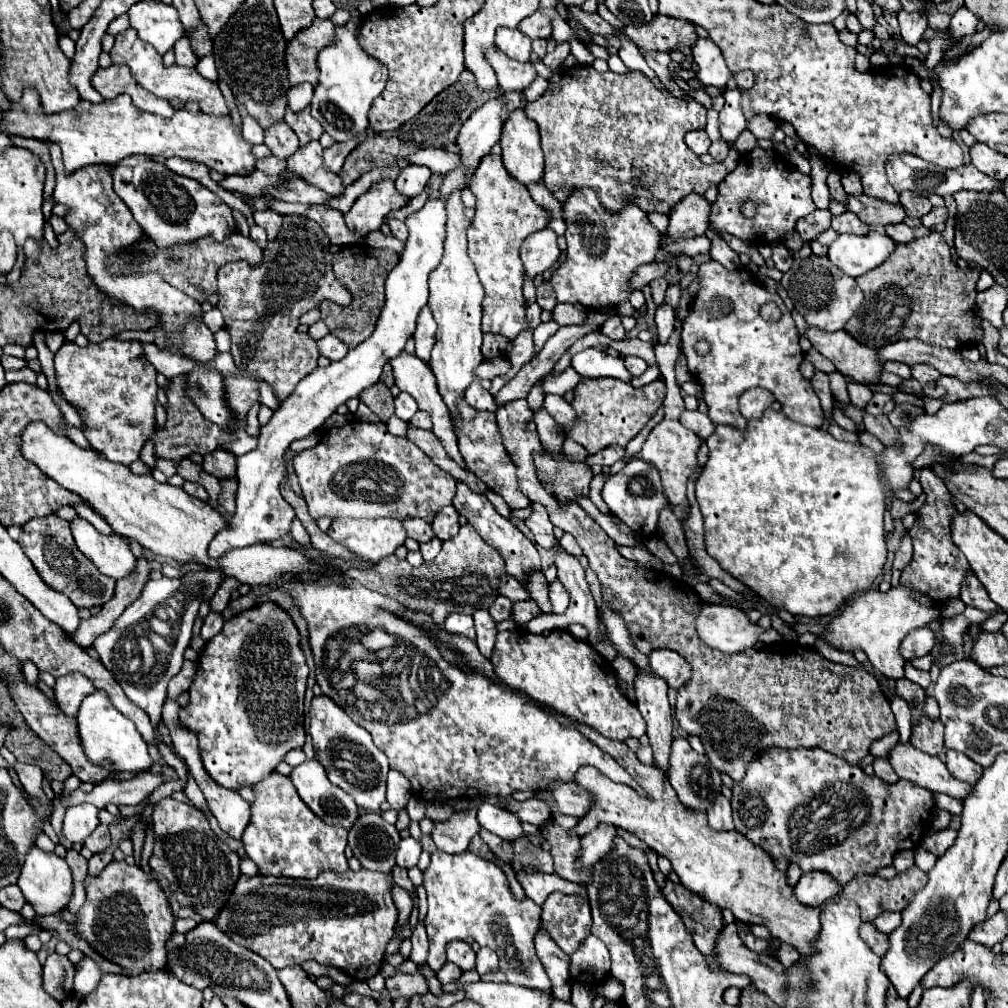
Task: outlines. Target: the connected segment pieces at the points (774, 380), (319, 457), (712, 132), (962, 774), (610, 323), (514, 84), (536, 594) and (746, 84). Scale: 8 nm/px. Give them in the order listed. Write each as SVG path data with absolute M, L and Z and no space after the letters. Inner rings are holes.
M714 260L702 264L698 276L702 278L702 288L694 296L686 326L682 326L682 352L688 360L690 374L704 390L710 420L746 430L746 418L738 412L738 398L748 388L760 386L776 396L788 418L806 426L820 426L824 412L810 382L798 370L804 354L798 344L796 324L782 298L758 286L748 272L728 272ZM766 302L776 302L782 310L778 322L766 322L760 316L760 308ZM700 340L710 344L710 352L704 356L694 348Z
M352 420L346 426L326 430L320 442L294 456L294 470L302 488L302 494L308 502L310 514L320 516L350 516L350 518L422 518L432 522L436 512L442 506L452 504L456 494L456 480L440 470L414 442L406 438L396 438L386 432L382 422L362 422Z
M708 110L706 132L708 132L710 140L718 140L720 138L720 122L718 122L718 112L716 110Z
M956 750L946 752L946 766L954 778L964 780L968 784L976 784L978 778L982 776L982 770L984 770L980 764L970 760L966 754L956 752Z
M614 312L614 314L602 324L600 332L606 334L608 338L612 338L612 340L626 340L626 330L624 330L624 326L622 326L622 322L620 322L620 314L618 314L618 312Z
M492 48L486 52L488 62L492 64L492 68L496 70L498 76L498 84L502 90L506 92L522 92L524 88L528 88L534 78L538 76L536 68L532 62L516 62L510 60L504 52L500 52L498 48Z
M538 570L536 572L528 572L526 580L524 580L524 586L528 588L532 600L540 606L540 610L550 614L552 606L550 606L550 600L548 600L548 582L546 582L544 574L538 572Z
M742 70L736 74L736 84L740 90L748 90L754 86L754 74L750 70Z

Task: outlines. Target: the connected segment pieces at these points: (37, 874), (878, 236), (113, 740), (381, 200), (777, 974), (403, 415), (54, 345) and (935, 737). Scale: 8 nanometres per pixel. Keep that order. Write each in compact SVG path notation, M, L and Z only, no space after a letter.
M32 846L26 854L26 860L20 870L18 886L24 894L24 898L34 906L38 916L56 914L66 908L70 896L72 896L72 874L64 858L60 858L56 852L44 852L38 846Z
M872 230L868 236L840 234L828 246L828 258L842 272L856 278L880 266L890 256L892 250L894 240L890 240L890 236L878 230Z
M96 690L84 698L78 712L78 734L82 750L92 764L110 764L114 772L144 772L154 764L152 756L148 754L148 744L142 742L142 736L136 732L134 722L126 720L126 716L122 716L110 704L110 698L102 690Z
M380 180L376 182L376 188L368 190L354 202L350 212L344 214L344 220L358 238L366 238L368 232L378 230L384 224L388 212L398 210L404 204L408 204L408 198L398 194L394 182Z
M726 924L722 936L718 938L718 962L728 972L736 974L748 974L752 978L752 984L770 996L778 1006L782 1006L782 990L784 990L784 966L776 956L766 956L766 954L756 954L748 950L740 936L736 924Z
M400 392L400 396L396 396L396 416L400 420L408 422L416 414L416 410L418 410L418 406L416 406L416 402L414 402L414 398L410 394Z
M46 332L46 346L48 346L52 352L56 352L64 342L66 342L66 338L64 338L62 332Z
M924 712L920 714L920 720L912 726L912 746L922 748L926 754L940 754L944 750L944 728L942 722L936 718L932 720Z

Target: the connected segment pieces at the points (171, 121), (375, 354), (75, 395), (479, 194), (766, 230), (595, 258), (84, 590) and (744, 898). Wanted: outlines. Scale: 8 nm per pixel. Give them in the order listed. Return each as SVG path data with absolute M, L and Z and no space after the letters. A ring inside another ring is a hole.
M24 90L20 102L12 104L10 112L2 116L2 130L6 134L18 134L24 138L50 140L62 148L62 158L66 172L74 172L88 164L110 164L124 160L132 154L146 154L156 158L178 156L184 160L202 162L220 174L240 174L246 176L256 168L258 158L252 154L252 144L242 136L242 122L236 126L232 116L210 116L204 112L192 114L186 108L178 108L172 118L162 118L158 114L144 112L132 104L128 94L120 94L114 100L104 100L100 104L80 102L74 112L44 114L38 94L34 90Z
M442 200L426 202L422 210L414 212L404 222L408 226L410 236L406 240L406 248L400 256L398 266L386 278L386 302L374 334L356 348L350 348L350 352L342 360L330 362L330 366L326 368L318 366L314 372L310 372L310 376L302 378L294 394L288 396L278 406L270 422L260 428L258 448L236 458L238 464L236 514L232 516L232 522L228 522L228 526L220 530L210 542L208 548L210 558L218 560L220 556L224 556L234 548L244 548L252 544L270 544L274 540L290 536L292 520L296 514L280 494L280 480L284 478L284 464L282 464L284 452L294 440L306 438L312 432L316 432L336 412L340 404L346 404L350 398L358 398L366 388L376 384L382 376L384 364L394 356L398 356L404 350L406 340L414 334L416 318L422 306L426 306L428 302L428 274L442 260L444 224L446 224L446 210Z
M112 338L88 346L66 342L54 356L54 368L64 398L88 412L86 438L90 446L112 462L128 466L138 460L144 442L156 432L158 396L158 372L144 358L140 342L116 342Z
M486 154L472 176L468 186L476 196L476 216L468 228L468 254L476 264L480 282L486 290L482 300L482 330L502 334L508 338L518 336L520 330L528 328L524 310L526 300L522 296L524 268L520 260L520 246L524 238L532 232L538 232L550 224L550 214L532 200L530 192L514 180L504 164L502 156Z
M754 148L752 152L744 154L738 160L736 170L718 184L718 198L712 204L710 224L742 240L764 240L774 244L782 240L784 232L794 230L798 218L804 218L814 210L816 206L810 196L810 176L800 174L776 150ZM744 200L754 200L758 204L756 216L752 220L746 220L740 212L740 204Z
M590 188L574 190L562 210L568 226L568 256L550 278L558 302L582 304L586 310L612 310L620 302L626 302L634 290L630 288L630 276L634 276L642 264L654 262L660 248L660 232L634 204L628 204L620 212L608 212Z
M56 514L44 516L44 518L34 518L28 524L22 526L22 536L18 538L24 554L32 560L34 568L42 576L42 580L52 586L54 590L66 594L76 608L92 608L92 606L102 606L114 596L114 586L116 582L110 580L108 576L100 574L98 568L94 568L92 560L86 558L74 544L72 532L70 532L70 522L58 518ZM24 538L30 538L30 544L24 546Z
M538 704L544 712L554 714L554 718L570 728L580 730L588 740L592 740L600 750L608 752L628 774L640 784L646 796L640 796L634 788L626 784L610 782L608 776L596 772L596 768L582 766L574 774L574 782L588 790L592 796L592 806L580 824L574 828L578 836L594 830L600 822L614 824L616 828L628 830L638 836L648 848L666 856L672 862L674 872L678 874L684 888L702 896L706 902L718 906L720 910L730 910L736 920L746 924L764 924L774 938L780 942L792 944L800 954L810 954L810 942L820 932L820 908L808 908L794 900L794 890L786 884L786 874L774 868L774 860L762 850L756 848L746 836L740 832L712 832L706 822L704 812L694 812L684 808L678 800L674 788L666 780L666 774L656 766L642 764L636 754L624 744L604 738L598 732L592 732L590 726L584 726L552 708Z

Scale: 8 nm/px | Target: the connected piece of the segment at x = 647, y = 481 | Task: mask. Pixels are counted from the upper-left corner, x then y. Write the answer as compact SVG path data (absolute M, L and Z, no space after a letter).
M630 460L618 474L608 478L602 490L602 498L608 504L610 512L626 522L634 532L642 536L652 536L658 528L658 512L668 504L662 492L660 484L660 474L656 468L652 468L644 460Z

